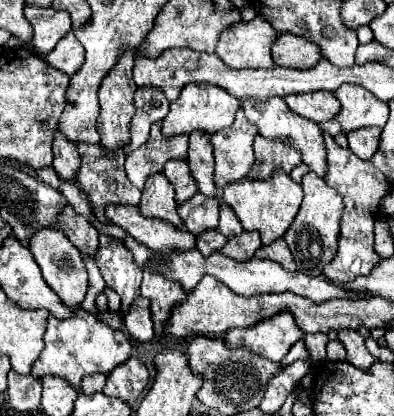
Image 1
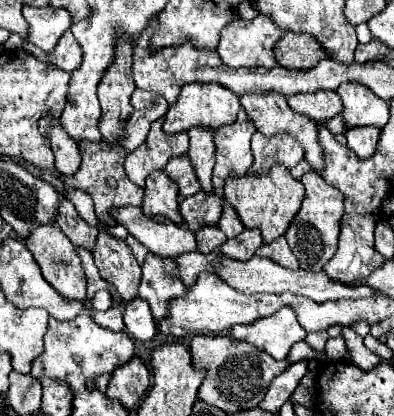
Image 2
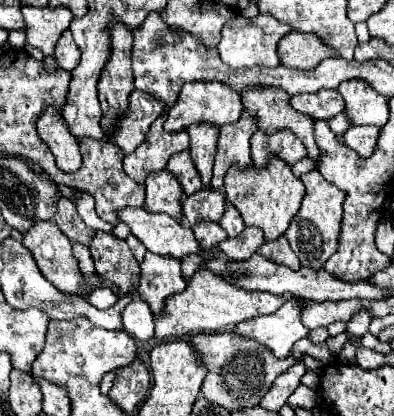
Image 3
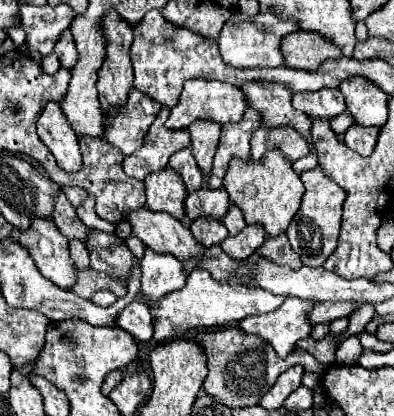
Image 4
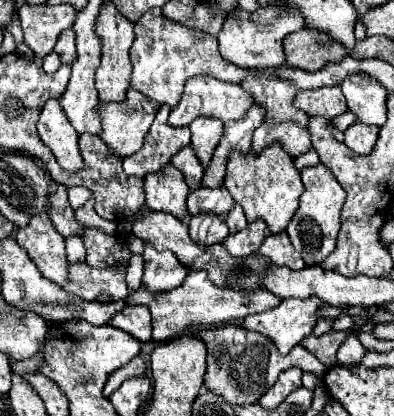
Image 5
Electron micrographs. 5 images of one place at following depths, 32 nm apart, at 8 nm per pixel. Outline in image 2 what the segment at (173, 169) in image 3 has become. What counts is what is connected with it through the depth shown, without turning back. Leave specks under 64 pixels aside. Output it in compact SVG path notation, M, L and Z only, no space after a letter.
M186 154L168 160L164 172L170 176L170 180L176 182L176 186L178 186L178 198L180 198L180 200L182 200L182 198L188 198L188 196L192 196L192 194L196 194L196 192L200 190L200 188L198 188L200 184L198 184L198 180L196 180L194 172L192 172L192 164L190 164L190 160L186 158Z

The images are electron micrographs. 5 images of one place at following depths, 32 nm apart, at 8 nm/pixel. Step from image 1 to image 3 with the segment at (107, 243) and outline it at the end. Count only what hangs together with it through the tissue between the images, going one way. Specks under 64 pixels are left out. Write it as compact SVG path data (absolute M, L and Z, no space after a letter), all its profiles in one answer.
M96 232L90 244L90 252L96 270L104 280L116 284L124 296L136 292L140 280L140 264L132 256L126 240L120 240L108 232Z

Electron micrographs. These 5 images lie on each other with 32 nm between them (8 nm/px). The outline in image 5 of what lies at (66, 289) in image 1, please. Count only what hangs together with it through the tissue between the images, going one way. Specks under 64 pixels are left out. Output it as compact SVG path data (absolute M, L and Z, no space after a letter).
M34 216L26 228L16 234L18 244L28 252L38 270L58 286L68 282L68 258L64 236L60 236L48 216Z

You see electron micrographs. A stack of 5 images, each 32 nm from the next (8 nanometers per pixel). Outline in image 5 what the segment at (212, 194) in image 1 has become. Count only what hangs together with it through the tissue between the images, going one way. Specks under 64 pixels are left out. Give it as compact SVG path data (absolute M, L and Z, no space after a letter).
M196 118L188 128L192 132L192 150L196 158L204 168L208 168L212 154L216 150L216 144L220 142L220 132L224 124L212 118Z

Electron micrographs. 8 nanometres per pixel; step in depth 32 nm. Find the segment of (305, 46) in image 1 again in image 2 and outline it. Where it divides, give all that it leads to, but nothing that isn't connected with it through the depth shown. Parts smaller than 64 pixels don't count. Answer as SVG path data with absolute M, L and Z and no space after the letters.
M286 32L280 42L274 46L276 62L284 68L296 68L306 70L316 66L324 58L324 50L312 36L300 36L294 32Z

